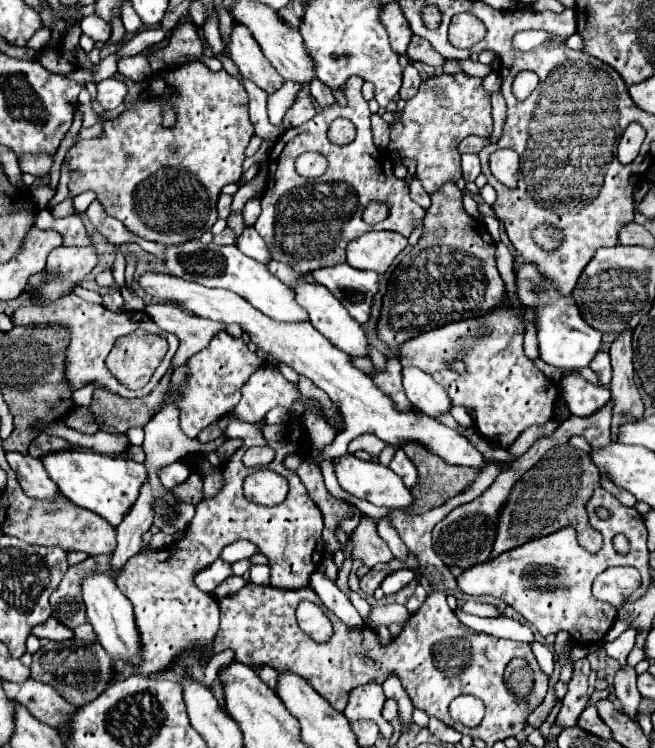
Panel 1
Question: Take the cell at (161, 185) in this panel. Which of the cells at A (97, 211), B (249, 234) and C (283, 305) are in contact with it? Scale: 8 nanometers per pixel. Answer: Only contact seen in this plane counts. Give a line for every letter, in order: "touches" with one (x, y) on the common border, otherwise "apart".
A: touches (115, 217)
B: apart
C: touches (182, 242)

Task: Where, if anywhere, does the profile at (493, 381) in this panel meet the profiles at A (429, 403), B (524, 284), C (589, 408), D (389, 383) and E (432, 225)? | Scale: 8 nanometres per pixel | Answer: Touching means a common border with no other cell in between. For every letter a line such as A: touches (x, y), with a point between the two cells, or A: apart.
A: touches (434, 379)
B: touches (530, 307)
C: touches (559, 390)
D: touches (398, 358)
E: touches (453, 322)

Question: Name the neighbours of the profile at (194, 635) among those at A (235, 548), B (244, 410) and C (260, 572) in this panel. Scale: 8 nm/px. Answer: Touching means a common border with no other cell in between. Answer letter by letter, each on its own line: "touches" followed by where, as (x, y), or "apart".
A: touches (238, 540)
B: touches (241, 420)
C: touches (270, 574)

